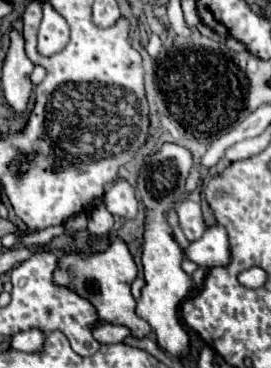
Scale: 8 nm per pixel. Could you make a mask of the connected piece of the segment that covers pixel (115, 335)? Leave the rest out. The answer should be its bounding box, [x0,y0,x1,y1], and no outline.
[94,323,128,344]

